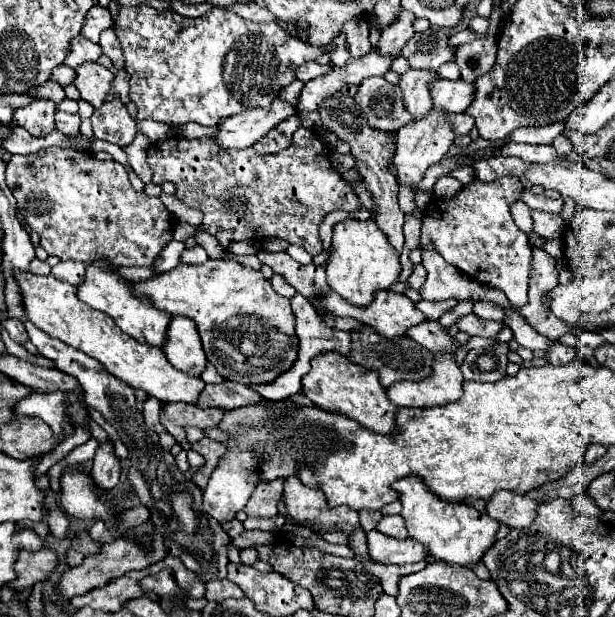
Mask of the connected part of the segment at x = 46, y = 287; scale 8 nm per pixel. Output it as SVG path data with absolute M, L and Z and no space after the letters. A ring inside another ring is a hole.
M16 273L16 279L22 287L24 311L38 329L42 329L50 337L60 339L66 345L80 349L86 355L98 359L106 367L108 373L122 379L132 389L142 389L150 397L156 397L156 399L168 401L168 403L170 401L182 401L182 403L190 403L190 405L198 403L198 397L206 385L200 377L174 369L168 363L168 359L162 355L164 351L160 347L138 343L136 339L128 337L126 333L120 333L120 329L116 329L116 325L112 325L112 319L106 313L100 313L100 311L84 305L76 297L74 285L54 279L52 275L38 277L34 273Z

